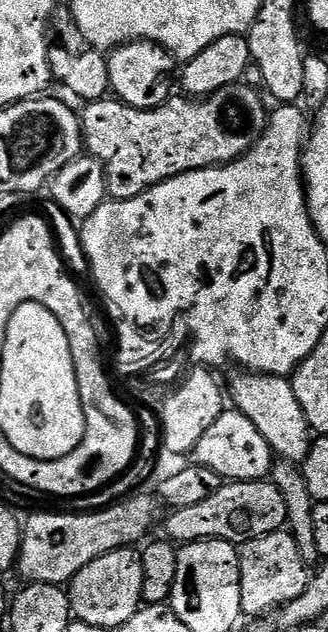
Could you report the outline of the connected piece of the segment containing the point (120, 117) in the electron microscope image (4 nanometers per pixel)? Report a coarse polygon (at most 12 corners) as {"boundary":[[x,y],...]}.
{"boundary":[[241,81],[152,110],[82,111],[108,195],[243,157],[265,96]]}

